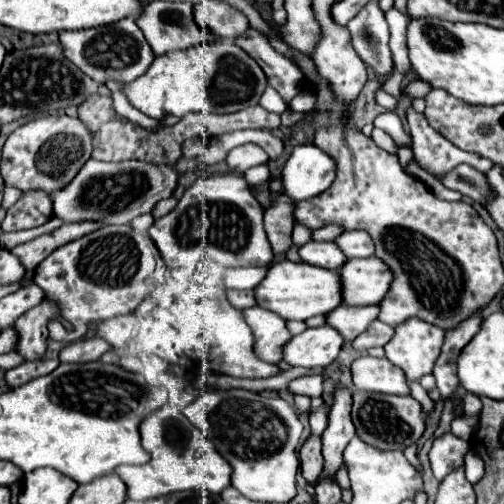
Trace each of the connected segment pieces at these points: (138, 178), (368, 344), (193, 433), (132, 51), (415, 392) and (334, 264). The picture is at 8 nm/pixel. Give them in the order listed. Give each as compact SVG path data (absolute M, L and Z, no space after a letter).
M90 158L78 172L78 176L72 180L72 184L52 196L54 216L62 218L64 222L98 220L104 224L128 224L132 218L150 212L158 200L174 192L176 178L168 176L176 174L170 174L170 170L164 166L148 162L100 162Z
M374 320L370 324L370 328L366 332L362 332L360 336L356 336L356 340L352 342L354 350L360 350L360 352L366 352L368 348L374 348L374 346L384 346L394 334L394 328L380 322L380 320Z
M166 404L154 410L142 420L140 436L142 448L150 452L150 462L140 466L114 468L114 472L122 476L122 480L126 480L126 488L130 488L130 492L126 492L128 498L148 500L178 490L206 490L212 494L220 494L226 486L230 486L230 464L222 460L214 444L210 444L210 440L206 440L206 436L202 436L202 432L198 432L198 428L192 426L178 408Z
M132 18L120 20L104 28L90 28L82 32L62 32L60 44L64 48L64 56L98 84L106 84L108 80L132 82L138 76L142 76L154 60L152 48L146 44L142 30L136 26Z
M410 382L410 394L422 404L422 408L426 410L426 412L430 412L432 410L432 406L434 406L434 402L430 400L430 396L428 396L428 392L420 386L420 382Z
M306 242L304 246L300 246L298 250L302 262L308 262L312 266L320 266L320 268L328 268L328 270L338 270L344 262L346 256L342 254L342 250L338 250L338 246L334 242Z

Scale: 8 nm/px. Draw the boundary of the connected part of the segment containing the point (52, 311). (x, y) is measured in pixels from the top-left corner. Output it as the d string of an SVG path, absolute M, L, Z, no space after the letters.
M44 300L16 320L14 324L18 332L16 352L24 360L36 362L44 358L46 348L48 348L48 322L54 316L58 316L58 308L50 304L48 300Z

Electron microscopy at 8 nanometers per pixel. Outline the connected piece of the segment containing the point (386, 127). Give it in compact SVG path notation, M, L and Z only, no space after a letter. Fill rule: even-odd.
M394 112L380 114L380 116L374 120L374 126L376 126L376 128L382 128L384 132L388 132L388 134L394 138L394 142L396 142L398 146L410 144L406 132L402 130L402 122L400 122L400 118L398 118Z

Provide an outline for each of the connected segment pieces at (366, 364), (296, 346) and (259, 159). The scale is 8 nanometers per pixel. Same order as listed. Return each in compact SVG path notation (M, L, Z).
M360 356L352 364L354 386L364 392L382 394L408 394L408 380L404 372L388 358Z
M328 324L320 328L306 328L302 334L292 336L284 344L282 360L290 366L326 368L336 360L342 342L342 336Z
M244 144L244 146L238 146L234 150L228 152L226 156L226 164L232 172L246 172L248 168L252 166L258 166L258 164L264 164L268 162L268 156L266 152L262 152L262 148L258 148L256 144Z

